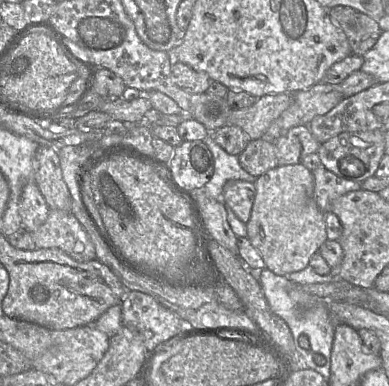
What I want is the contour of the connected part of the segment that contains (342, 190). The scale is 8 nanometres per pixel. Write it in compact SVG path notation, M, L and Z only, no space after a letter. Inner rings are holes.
M324 166L311 171L314 179L313 199L321 212L331 212L332 203L342 195L361 190L358 182L338 177Z

